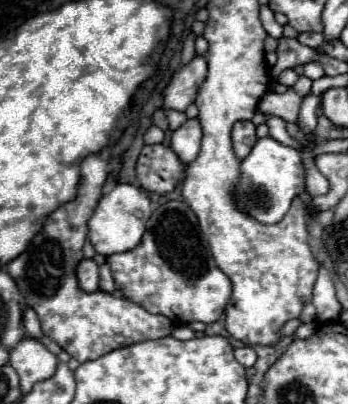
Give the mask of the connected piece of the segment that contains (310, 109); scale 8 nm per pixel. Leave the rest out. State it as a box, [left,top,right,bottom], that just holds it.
[296,96,320,132]

